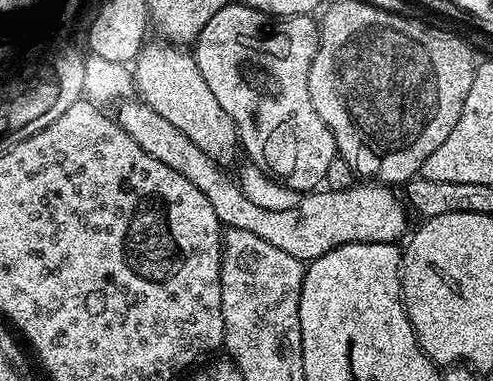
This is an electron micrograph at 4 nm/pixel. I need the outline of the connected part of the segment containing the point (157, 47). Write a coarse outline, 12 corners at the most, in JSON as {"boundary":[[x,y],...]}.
{"boundary":[[144,42],[133,63],[142,102],[216,166],[241,154],[194,53]]}

